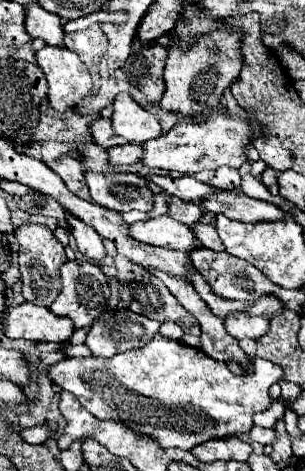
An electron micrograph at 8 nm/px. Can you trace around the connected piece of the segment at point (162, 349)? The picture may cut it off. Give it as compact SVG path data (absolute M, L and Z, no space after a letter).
M155 335L151 343L135 351L125 351L115 357L67 357L49 367L49 377L55 385L71 391L79 403L101 421L121 421L141 437L155 439L161 447L179 447L191 451L193 447L229 435L245 435L253 427L253 413L265 411L271 405L267 389L281 379L281 367L259 359L259 369L253 375L233 375L227 363L215 361L205 353L187 347L185 343Z

